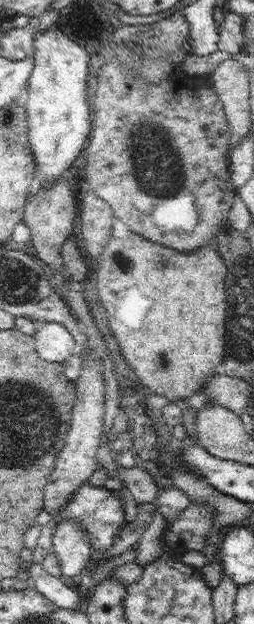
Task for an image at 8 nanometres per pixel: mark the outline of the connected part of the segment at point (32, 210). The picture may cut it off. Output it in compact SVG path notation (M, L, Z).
M64 176L64 178L57 179L57 184L51 185L49 189L41 187L36 194L29 197L23 220L30 228L31 243L36 249L38 260L46 267L51 277L55 276L57 272L60 272L61 276L68 277L68 286L71 289L76 289L77 281L74 281L68 274L61 251L65 241L70 237L73 222L75 222L75 216L78 216L78 212L79 206L75 204L71 186L69 186L67 177Z

